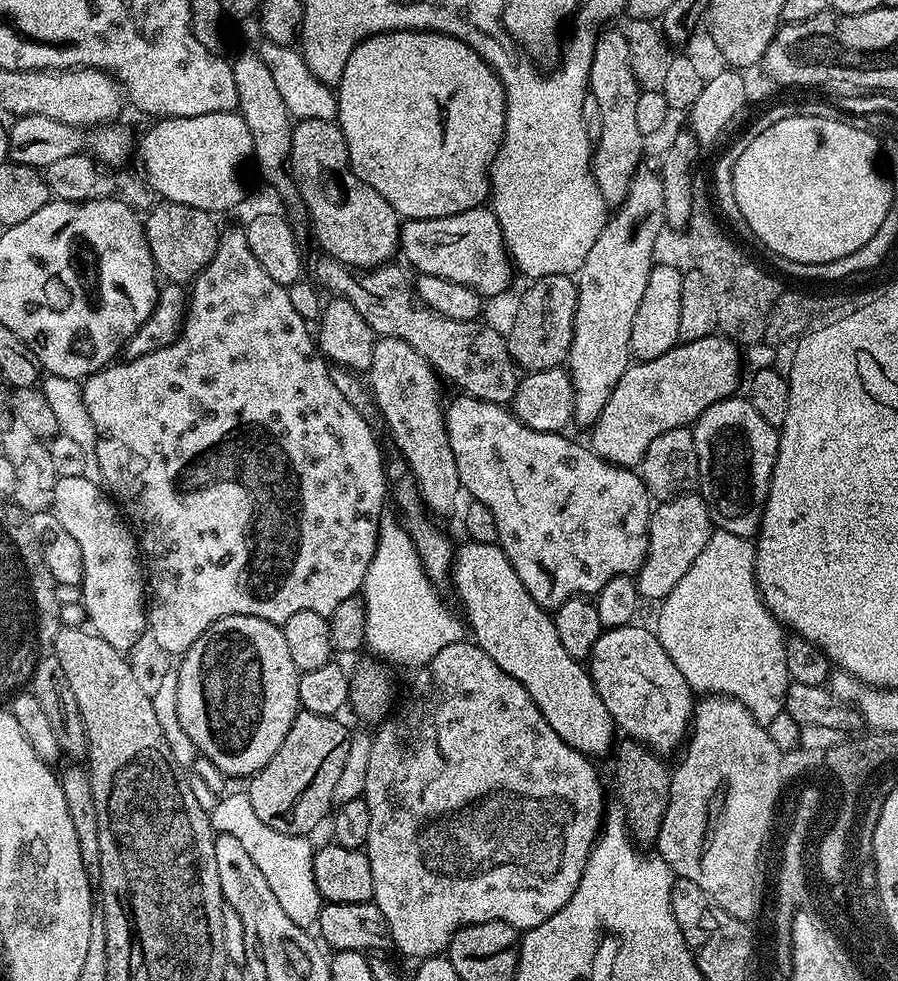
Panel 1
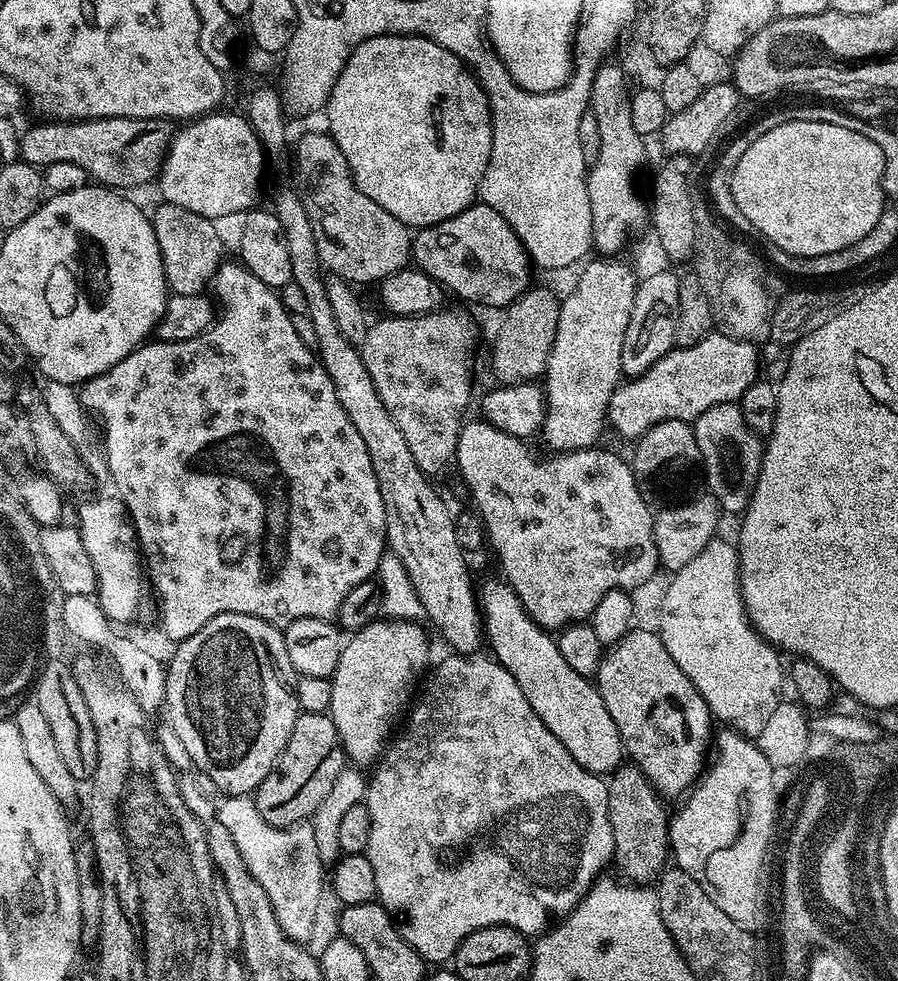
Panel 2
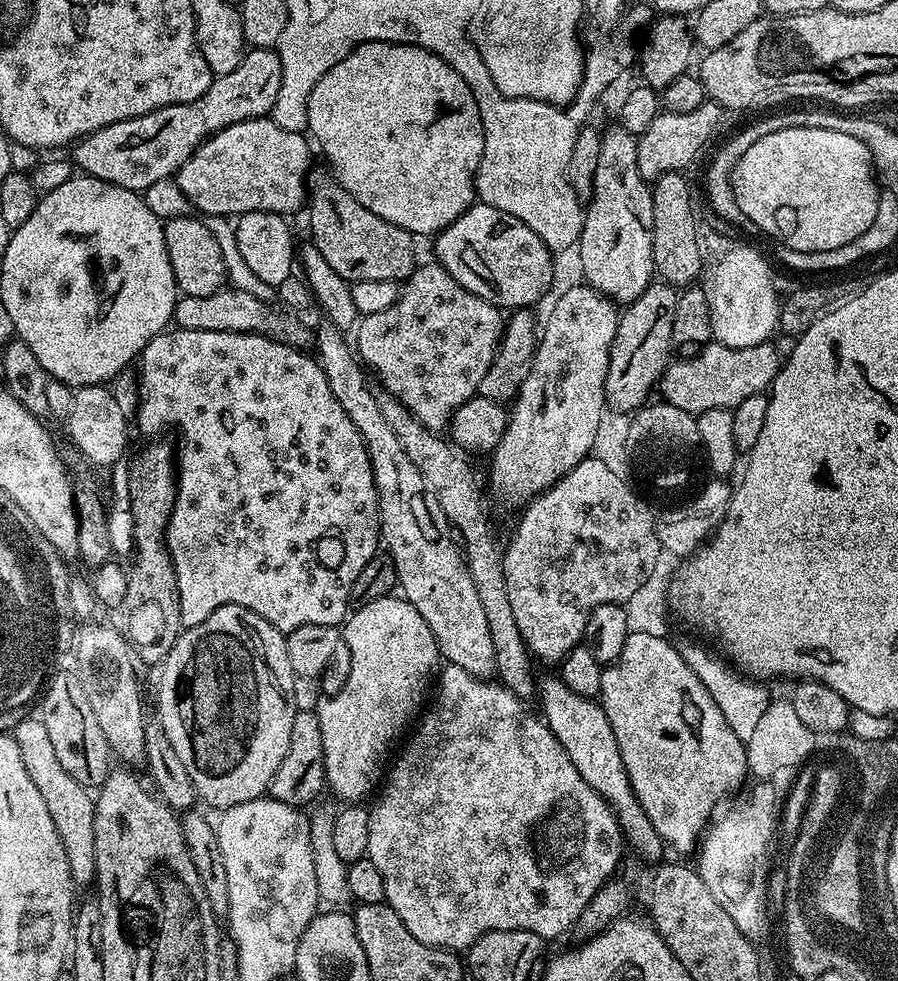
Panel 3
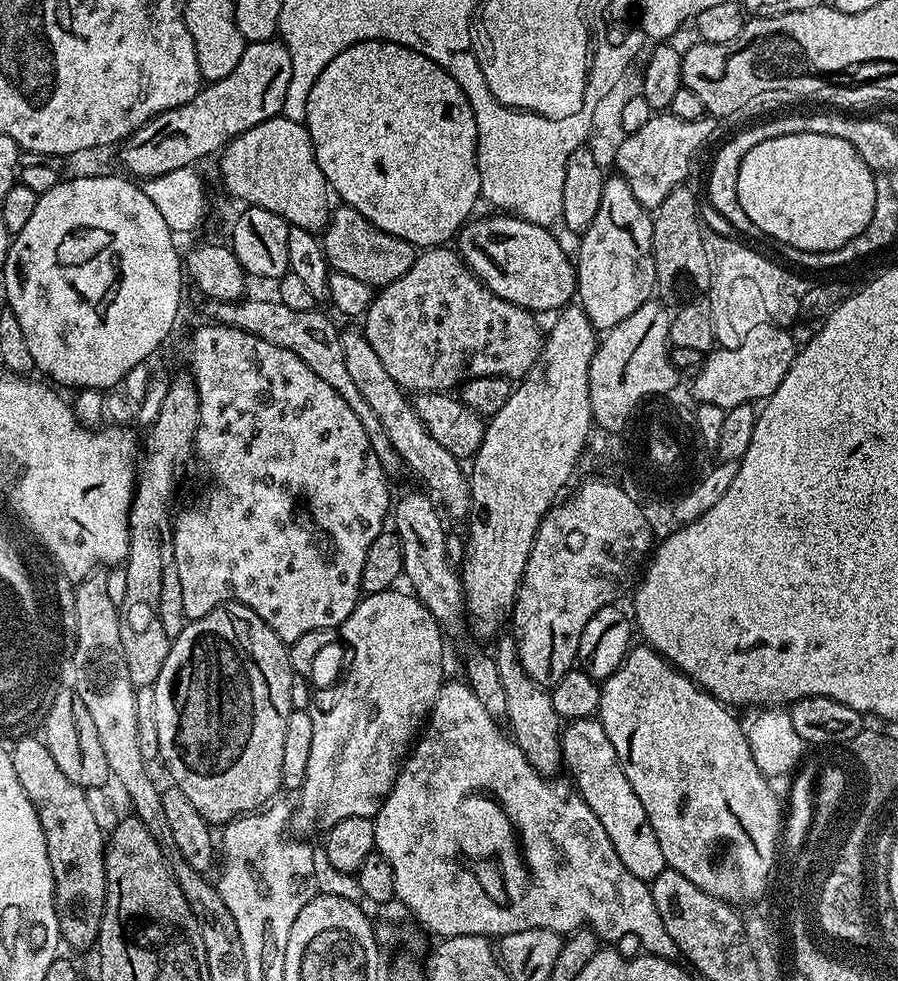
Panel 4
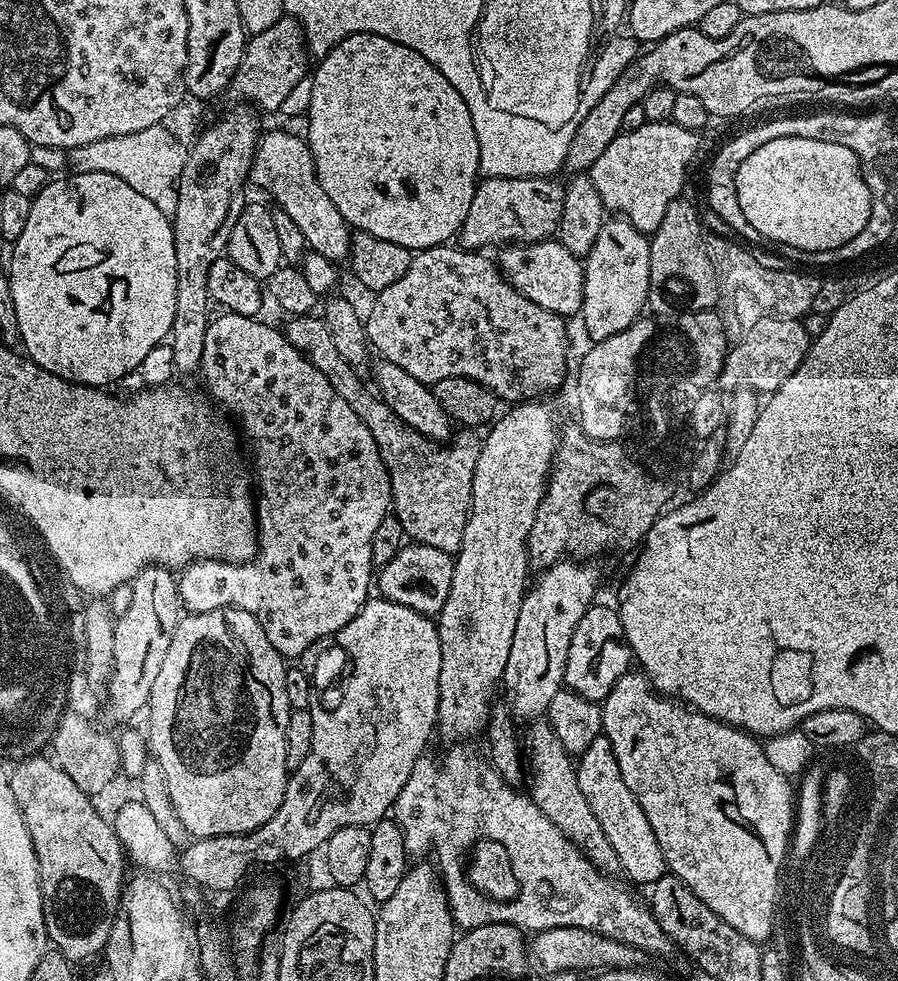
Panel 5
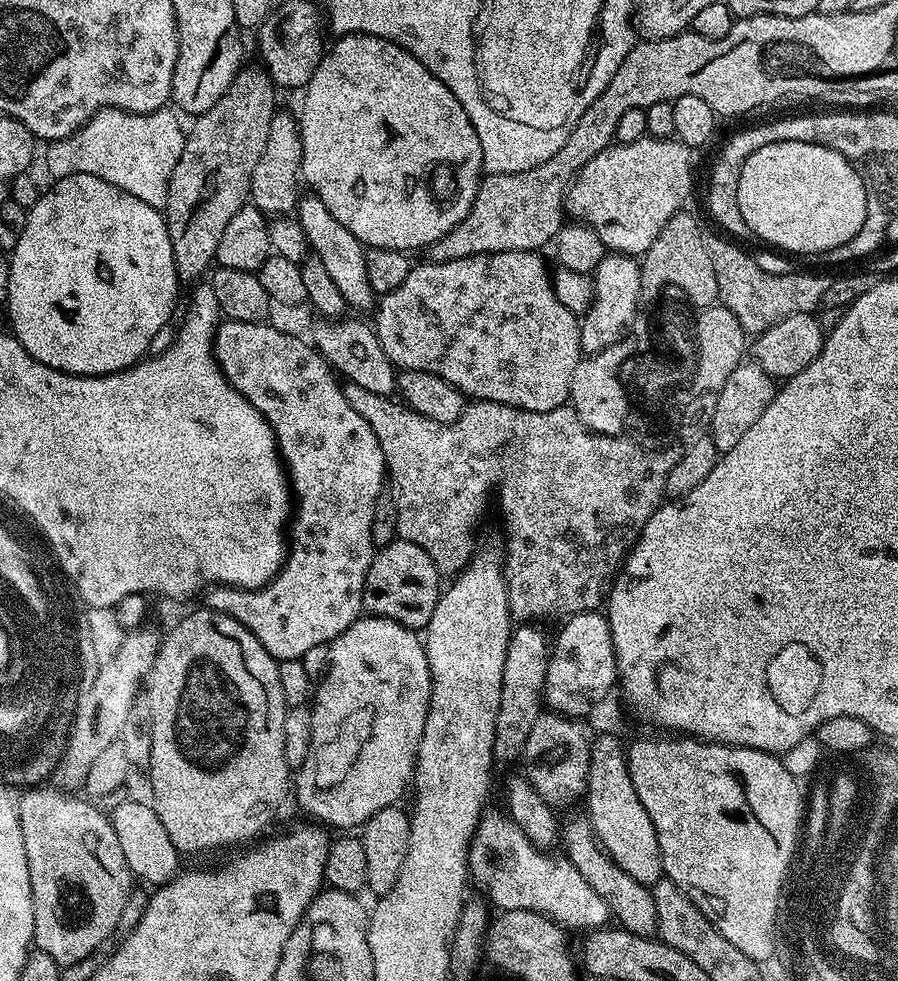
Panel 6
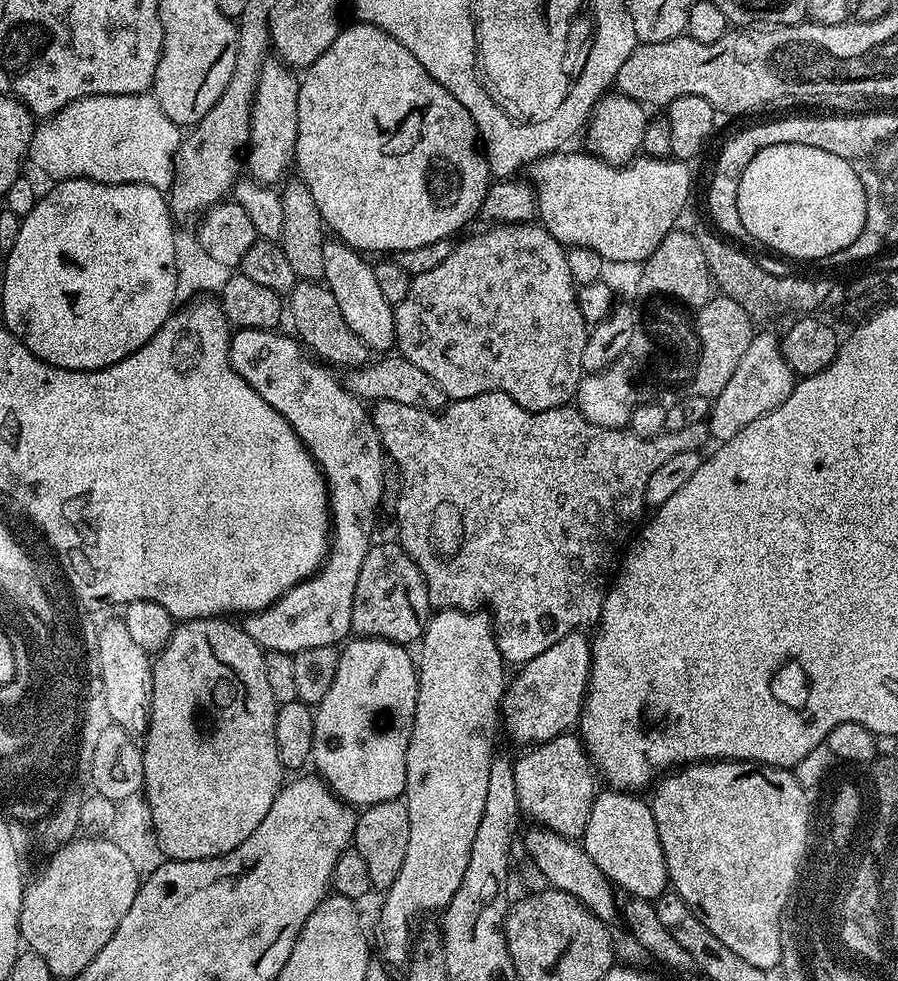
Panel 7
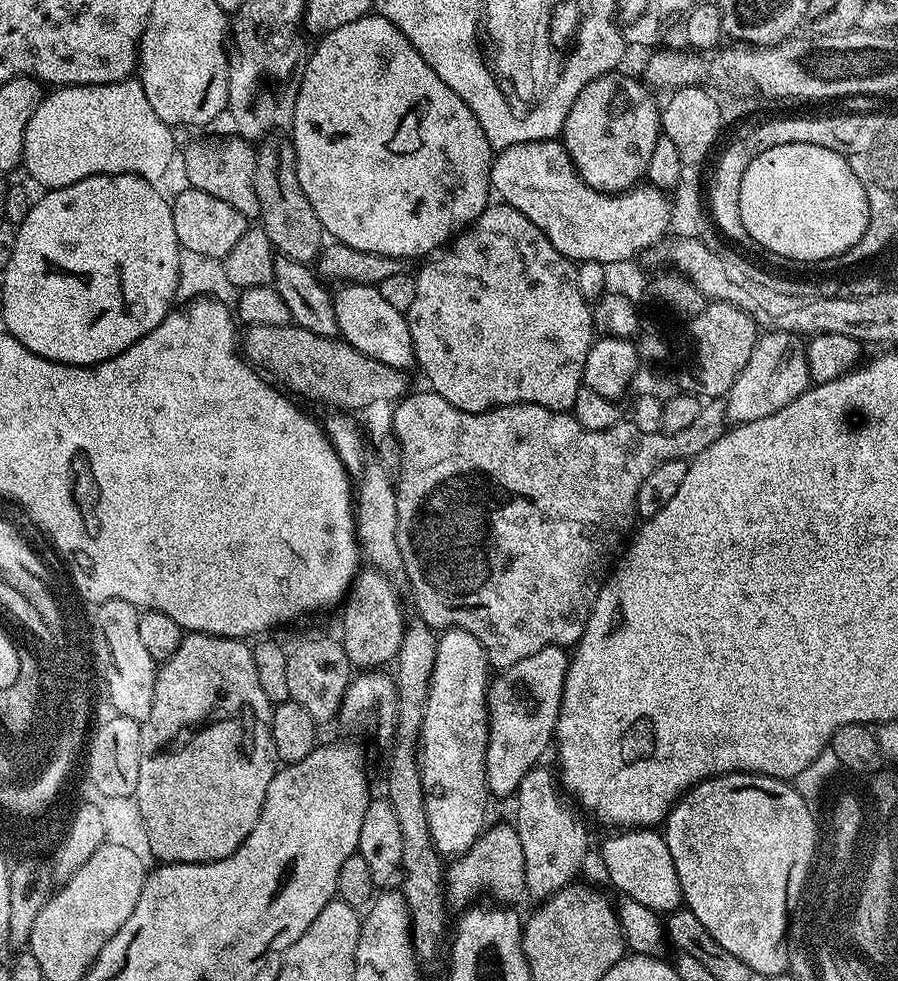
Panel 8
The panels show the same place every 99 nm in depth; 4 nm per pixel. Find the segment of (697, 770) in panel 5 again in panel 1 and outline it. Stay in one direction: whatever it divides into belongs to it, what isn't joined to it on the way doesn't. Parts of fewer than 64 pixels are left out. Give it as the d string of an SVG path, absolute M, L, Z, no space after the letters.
M633 622L623 624L620 628L601 631L598 642L594 642L590 657L592 681L598 690L598 698L606 702L606 710L610 710L617 729L627 739L647 744L657 754L672 751L675 753L685 743L690 731L694 711L694 699L692 700L694 691L678 667L674 666L670 655L662 648L655 631L651 627L639 628L638 625L639 623Z

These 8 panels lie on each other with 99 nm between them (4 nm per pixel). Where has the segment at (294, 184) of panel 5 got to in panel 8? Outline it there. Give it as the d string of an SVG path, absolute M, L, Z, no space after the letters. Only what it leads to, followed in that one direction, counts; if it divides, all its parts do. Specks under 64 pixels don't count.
M346 284L337 289L334 292L334 318L340 327L342 339L362 350L362 354L378 358L378 362L386 362L386 366L411 369L416 363L416 355L412 349L407 315L394 310L390 302L382 298L379 287L371 284Z

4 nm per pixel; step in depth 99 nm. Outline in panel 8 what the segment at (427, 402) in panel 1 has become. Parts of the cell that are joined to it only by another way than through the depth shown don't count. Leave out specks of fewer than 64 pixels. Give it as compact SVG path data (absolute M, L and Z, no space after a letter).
M503 202L489 203L482 215L463 229L443 251L421 264L424 265L421 266L420 272L415 273L414 302L406 315L410 326L412 349L416 355L415 367L424 371L424 376L428 379L427 387L431 391L446 398L450 406L458 406L458 410L467 412L485 412L488 408L501 404L537 404L555 412L571 410L582 390L586 354L594 339L592 309L582 290L578 290L577 265L567 260L558 250L554 250L550 238L546 238L546 234L542 234L542 230L538 230L538 226L534 226L534 222L526 218L526 214L518 214L514 206Z

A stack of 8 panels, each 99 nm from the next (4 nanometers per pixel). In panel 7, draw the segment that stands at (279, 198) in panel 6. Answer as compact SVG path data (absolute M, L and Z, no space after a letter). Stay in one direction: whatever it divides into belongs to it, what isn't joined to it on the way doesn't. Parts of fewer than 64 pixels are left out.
M276 58L265 60L252 99L250 138L246 149L247 175L260 184L279 185L285 179L283 176L287 174L288 168L290 172L293 167L298 142L299 89L300 80L293 69Z

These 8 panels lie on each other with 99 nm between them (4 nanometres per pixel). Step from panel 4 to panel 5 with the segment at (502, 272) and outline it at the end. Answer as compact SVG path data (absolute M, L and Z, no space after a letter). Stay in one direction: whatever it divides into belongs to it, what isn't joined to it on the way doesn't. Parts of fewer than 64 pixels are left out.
M555 238L533 244L510 244L499 249L498 267L530 302L565 318L579 317L584 297L584 266L581 257L570 254Z

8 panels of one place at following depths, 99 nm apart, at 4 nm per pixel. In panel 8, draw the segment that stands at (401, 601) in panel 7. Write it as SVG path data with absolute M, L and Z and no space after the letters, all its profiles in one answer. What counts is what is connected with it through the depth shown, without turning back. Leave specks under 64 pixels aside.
M371 566L365 569L357 573L343 601L340 639L353 669L376 670L395 661L404 637L406 619L402 616L402 604L395 583Z

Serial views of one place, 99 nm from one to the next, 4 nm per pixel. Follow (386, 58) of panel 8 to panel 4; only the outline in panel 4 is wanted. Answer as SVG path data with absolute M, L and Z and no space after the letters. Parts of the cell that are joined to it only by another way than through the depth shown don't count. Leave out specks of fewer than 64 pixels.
M363 40L338 54L322 74L318 74L318 82L310 86L310 98L306 102L306 118L303 123L312 139L312 149L316 155L318 166L326 178L329 189L341 196L347 207L358 210L362 218L366 218L378 230L391 236L402 238L415 244L417 249L427 250L449 243L448 239L455 237L460 229L468 223L476 208L476 200L481 199L480 179L478 178L478 162L476 161L476 123L474 110L458 82L442 70L426 54L410 50L401 44L391 44L389 40Z

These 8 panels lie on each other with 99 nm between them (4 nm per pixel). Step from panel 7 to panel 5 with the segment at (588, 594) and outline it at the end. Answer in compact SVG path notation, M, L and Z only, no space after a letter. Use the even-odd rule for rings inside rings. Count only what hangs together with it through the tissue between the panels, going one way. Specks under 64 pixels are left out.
M319 315L294 316L287 322L289 324L283 325L282 331L290 342L290 346L297 348L326 377L326 382L330 382L330 386L334 386L334 390L338 390L340 397L346 401L346 406L350 406L350 410L354 410L354 414L358 414L358 418L362 422L366 422L366 430L370 430L370 435L374 438L374 442L382 454L382 462L388 471L394 514L402 522L405 537L409 541L425 544L428 547L437 547L438 550L451 554L459 552L462 534L466 530L468 521L468 507L472 505L472 475L480 453L480 444L472 437L475 435L471 431L464 430L461 431L460 437L457 435L451 442L441 446L437 441L428 440L422 434L418 434L413 428L403 424L393 414L392 407L384 403L367 383L364 385L356 377L359 376L357 369L350 367L346 358L342 358L342 354L338 354L333 340L330 339L330 330L326 330L323 319ZM572 426L565 432L563 429L558 436L556 455L552 458L552 471L548 473L544 497L528 535L528 559L531 567L536 570L546 569L565 554L576 558L596 558L592 556L600 556L608 551L616 552L619 548L635 549L668 503L664 487L645 479L640 468L633 467L625 459L616 442L590 438L578 426Z

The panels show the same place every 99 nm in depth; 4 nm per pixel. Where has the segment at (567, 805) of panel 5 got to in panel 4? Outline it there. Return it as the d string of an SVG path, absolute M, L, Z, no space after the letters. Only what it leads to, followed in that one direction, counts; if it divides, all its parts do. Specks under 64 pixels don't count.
M508 634L497 642L494 658L498 674L501 675L502 686L505 687L506 720L512 726L510 730L513 739L540 773L547 776L555 775L555 771L560 770L563 763L563 752L560 748L562 718L554 710L551 693L543 685L534 682L522 668L513 635Z

